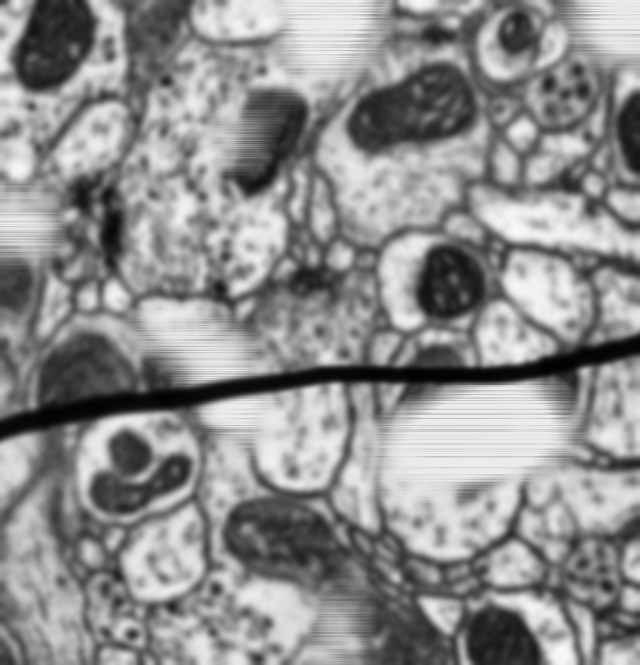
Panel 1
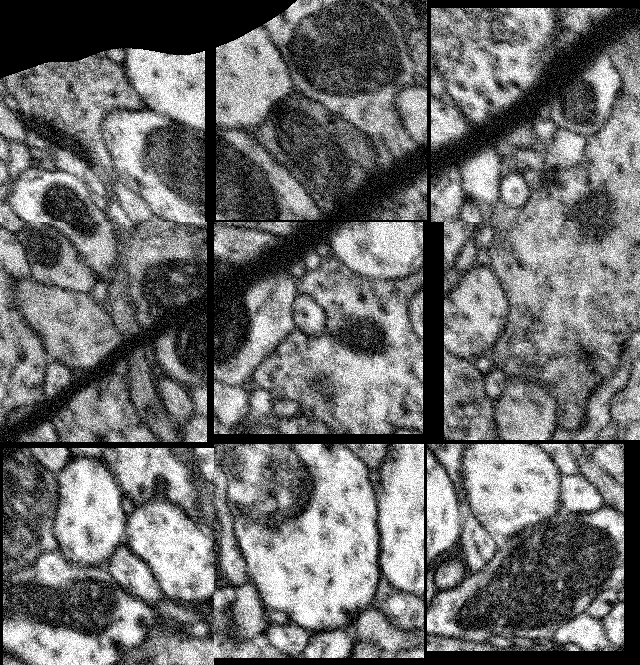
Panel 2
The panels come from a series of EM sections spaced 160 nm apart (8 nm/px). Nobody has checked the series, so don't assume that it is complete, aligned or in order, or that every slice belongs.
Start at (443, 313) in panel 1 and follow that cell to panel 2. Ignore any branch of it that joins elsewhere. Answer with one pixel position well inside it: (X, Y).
(224, 326)

